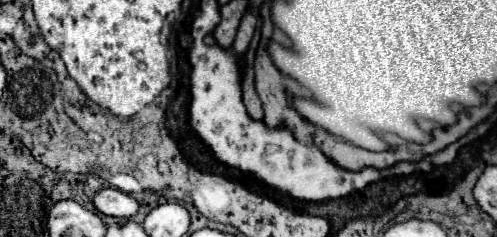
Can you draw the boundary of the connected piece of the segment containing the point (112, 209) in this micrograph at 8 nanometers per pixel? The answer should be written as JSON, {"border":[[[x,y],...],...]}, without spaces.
{"border":[[[102,189],[92,197],[92,203],[96,207],[96,211],[100,211],[102,215],[110,215],[110,217],[124,217],[130,219],[136,211],[138,211],[138,201],[132,199],[130,195],[118,191],[118,189]]]}

